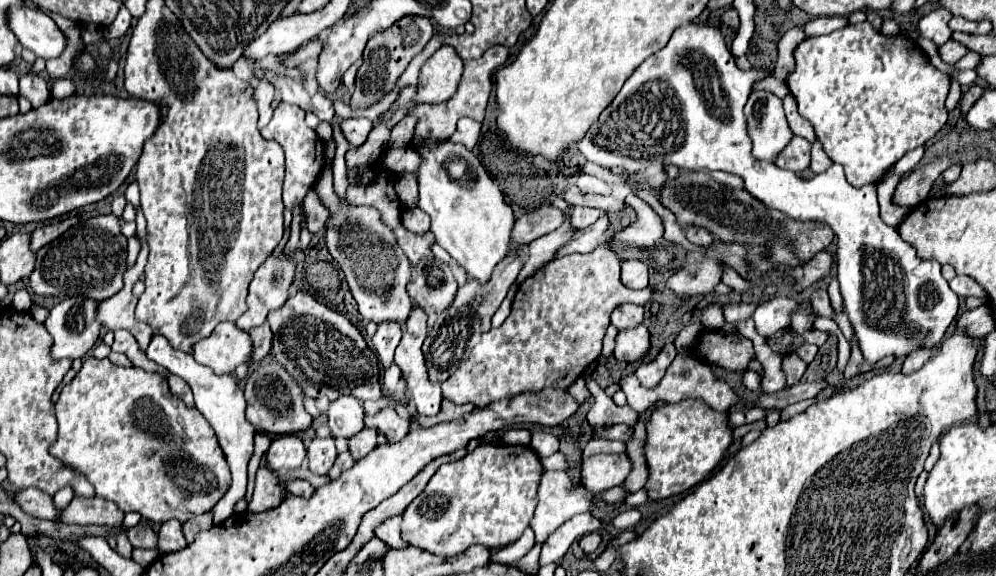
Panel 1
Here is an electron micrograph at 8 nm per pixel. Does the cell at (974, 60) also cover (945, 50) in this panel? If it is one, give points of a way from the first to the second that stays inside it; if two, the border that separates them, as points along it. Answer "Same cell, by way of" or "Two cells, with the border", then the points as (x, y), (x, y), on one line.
Two cells, with the border (956, 64), (969, 51)

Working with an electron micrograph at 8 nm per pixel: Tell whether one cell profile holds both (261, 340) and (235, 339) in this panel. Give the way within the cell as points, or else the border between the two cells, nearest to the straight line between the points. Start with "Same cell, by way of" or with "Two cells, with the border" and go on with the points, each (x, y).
Two cells, with the border (248, 332), (249, 337), (252, 341), (251, 358), (248, 360), (248, 365)

